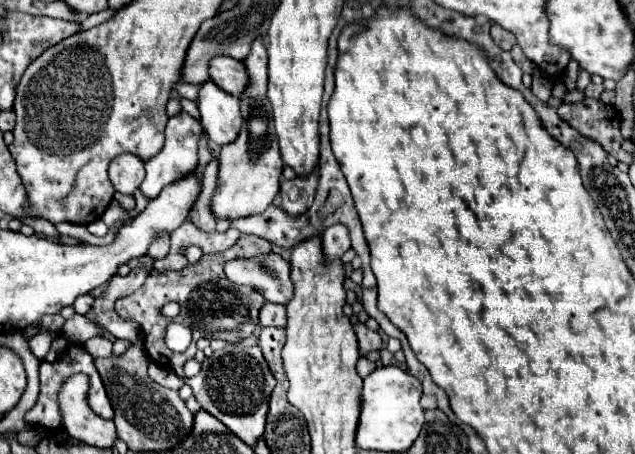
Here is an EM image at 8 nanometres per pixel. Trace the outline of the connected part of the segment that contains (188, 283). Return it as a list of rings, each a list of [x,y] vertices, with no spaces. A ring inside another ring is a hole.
[[[243,234],[239,238],[239,242],[233,248],[229,248],[227,252],[207,254],[197,264],[187,264],[181,272],[151,272],[139,290],[135,290],[127,298],[117,300],[115,310],[121,318],[135,320],[139,324],[141,336],[143,336],[143,346],[151,358],[151,362],[161,364],[183,378],[183,364],[189,358],[193,358],[195,342],[199,338],[209,338],[209,340],[217,338],[217,340],[225,340],[225,342],[235,344],[235,342],[241,342],[243,338],[253,334],[253,330],[259,322],[257,316],[259,316],[261,306],[265,304],[265,298],[255,288],[237,286],[237,284],[229,282],[223,272],[223,264],[233,258],[257,258],[257,256],[263,256],[269,252],[271,252],[271,244],[267,240]],[[167,302],[177,302],[181,306],[179,324],[189,326],[189,330],[193,332],[193,344],[185,354],[171,352],[163,344],[167,318],[161,314],[161,308]]]

